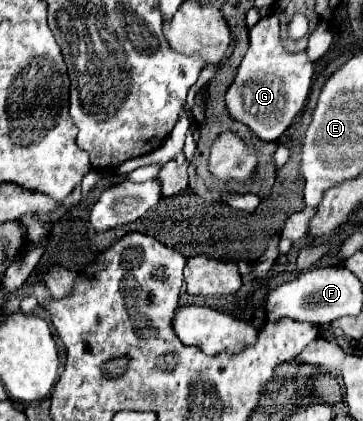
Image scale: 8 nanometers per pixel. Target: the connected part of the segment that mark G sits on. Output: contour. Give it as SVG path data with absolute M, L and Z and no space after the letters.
M275 16L261 18L249 32L249 50L243 56L235 80L227 88L225 106L231 120L245 124L265 142L275 142L303 110L313 78L313 64L305 52L289 54L279 36L279 20Z

